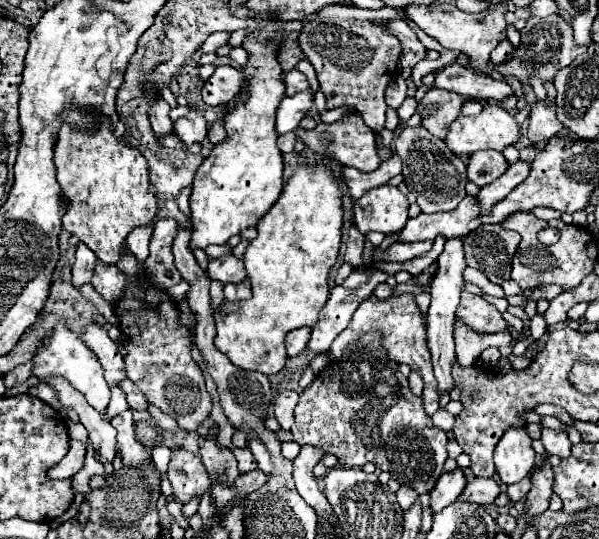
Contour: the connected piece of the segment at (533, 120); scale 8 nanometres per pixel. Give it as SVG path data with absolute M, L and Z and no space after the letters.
M537 99L529 113L529 127L527 137L533 145L549 141L553 135L557 135L563 129L563 125L557 121L555 105L549 99Z

